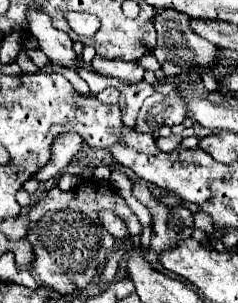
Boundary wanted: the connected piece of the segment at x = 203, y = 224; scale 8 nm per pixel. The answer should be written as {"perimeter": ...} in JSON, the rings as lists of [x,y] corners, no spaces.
{"perimeter":[[[198,210],[198,212],[194,212],[192,214],[192,218],[194,218],[194,226],[196,228],[200,228],[202,232],[212,232],[212,224],[210,224],[210,216],[206,216],[202,210]]]}

